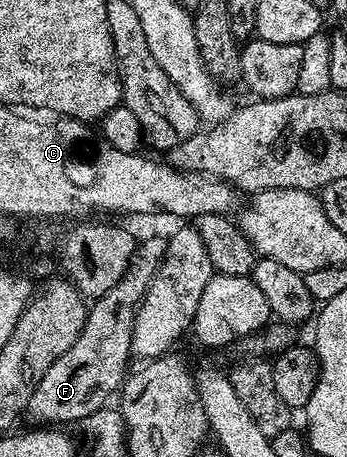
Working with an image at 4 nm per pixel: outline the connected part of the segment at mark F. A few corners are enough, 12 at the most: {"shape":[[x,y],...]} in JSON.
{"shape":[[138,243],[27,409],[82,422],[127,379],[137,308],[165,253]]}

